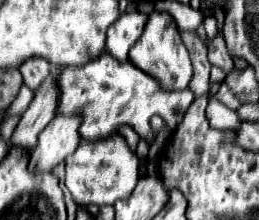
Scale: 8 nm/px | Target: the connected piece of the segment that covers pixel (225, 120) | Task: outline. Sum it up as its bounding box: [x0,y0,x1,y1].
[206,82,240,130]

